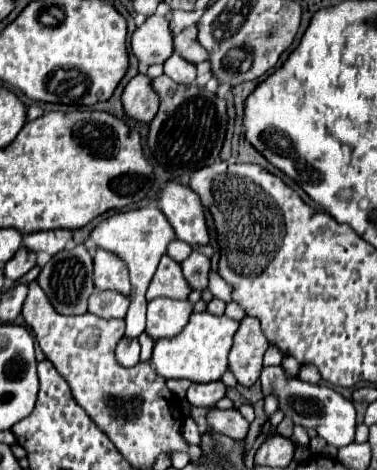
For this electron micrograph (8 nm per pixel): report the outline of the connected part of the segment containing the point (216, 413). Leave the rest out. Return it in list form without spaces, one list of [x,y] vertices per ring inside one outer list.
[[[210,407],[206,413],[208,427],[216,433],[224,433],[236,441],[242,441],[248,433],[248,421],[240,415],[238,409],[218,409]]]

